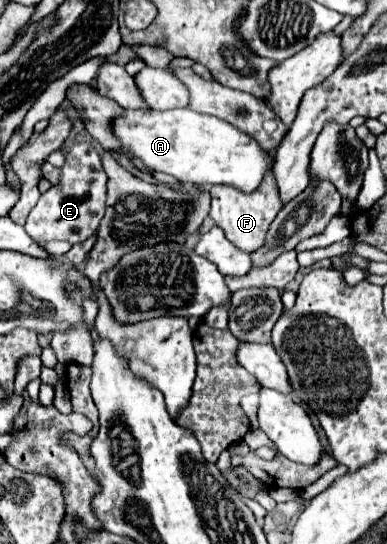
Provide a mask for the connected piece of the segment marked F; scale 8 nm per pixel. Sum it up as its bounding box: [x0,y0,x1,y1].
[209,172,283,254]

